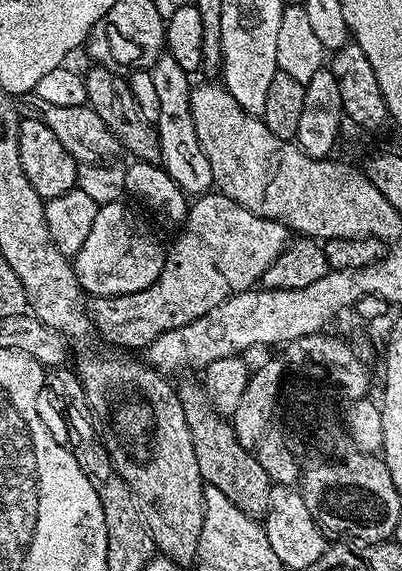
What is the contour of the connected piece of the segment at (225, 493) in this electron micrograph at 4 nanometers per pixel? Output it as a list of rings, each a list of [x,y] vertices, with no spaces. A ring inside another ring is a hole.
[[[203,382],[179,384],[178,394],[182,413],[186,413],[186,429],[190,429],[190,441],[194,441],[194,457],[198,457],[198,473],[207,486],[219,489],[222,497],[234,501],[242,513],[253,517],[263,516],[268,509],[273,482],[266,469],[258,465],[255,454],[242,446],[234,433],[231,422],[219,415],[206,397]]]

